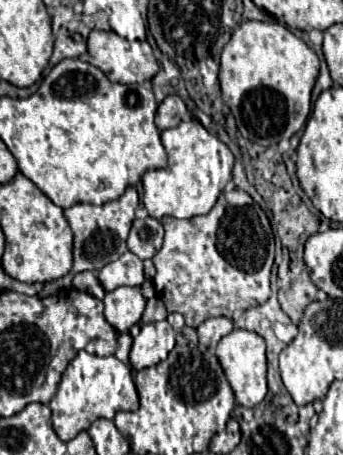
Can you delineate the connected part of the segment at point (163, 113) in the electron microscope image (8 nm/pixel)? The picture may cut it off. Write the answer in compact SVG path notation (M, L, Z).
M169 95L157 109L155 125L159 131L165 131L169 127L177 127L181 117L187 113L187 107L179 95Z

